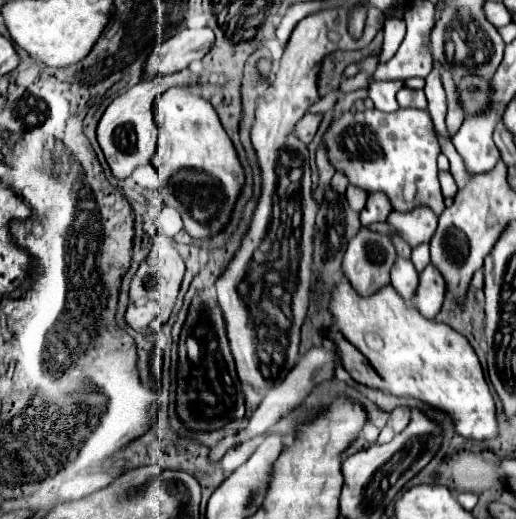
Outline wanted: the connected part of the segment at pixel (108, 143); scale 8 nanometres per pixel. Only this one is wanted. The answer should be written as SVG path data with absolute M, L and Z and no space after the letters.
M180 70L168 76L156 76L152 80L142 80L130 90L126 90L124 94L120 94L118 98L114 98L112 104L106 108L106 112L98 122L96 138L112 174L118 180L128 178L136 166L148 164L152 160L152 154L156 152L156 140L158 140L158 128L154 122L154 102L168 88L184 86L184 84L192 84L188 70Z

